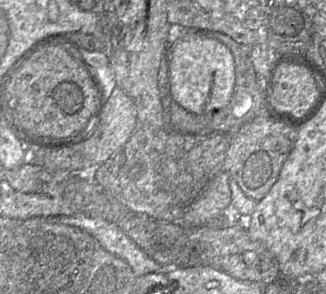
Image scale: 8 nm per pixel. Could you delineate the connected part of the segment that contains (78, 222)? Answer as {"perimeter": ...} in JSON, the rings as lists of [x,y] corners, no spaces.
{"perimeter":[[[75,213],[74,215],[56,215],[49,217],[34,217],[34,218],[45,218],[48,222],[73,226],[89,233],[99,242],[99,244],[105,250],[126,261],[130,265],[134,274],[137,277],[148,273],[159,272],[165,269],[172,269],[172,268],[163,268],[162,265],[160,265],[151,257],[149,257],[115,223],[111,223],[98,216],[92,216],[85,213]]]}

